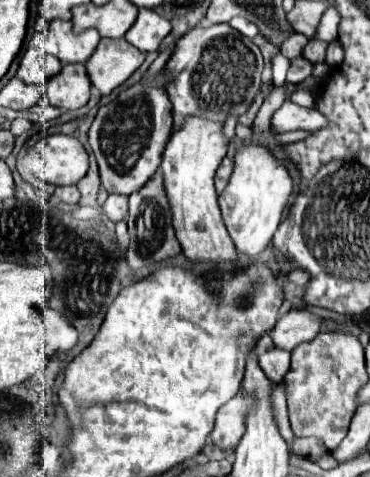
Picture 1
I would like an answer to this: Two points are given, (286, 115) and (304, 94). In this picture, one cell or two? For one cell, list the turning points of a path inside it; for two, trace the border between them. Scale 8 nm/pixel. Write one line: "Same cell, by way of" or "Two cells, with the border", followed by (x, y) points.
Two cells, with the border (288, 97), (294, 103), (297, 103), (302, 107), (312, 108), (316, 106)

